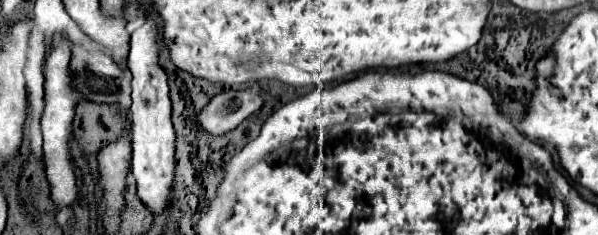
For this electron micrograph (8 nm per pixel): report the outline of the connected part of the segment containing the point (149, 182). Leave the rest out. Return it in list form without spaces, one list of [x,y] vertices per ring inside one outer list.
[[[151,18],[131,34],[131,52],[129,52],[129,70],[133,74],[133,104],[131,104],[131,134],[133,134],[133,166],[131,172],[137,178],[137,194],[143,204],[159,216],[169,202],[169,190],[173,182],[175,168],[175,130],[171,124],[171,100],[169,86],[163,68],[159,66],[157,50],[157,26]]]

